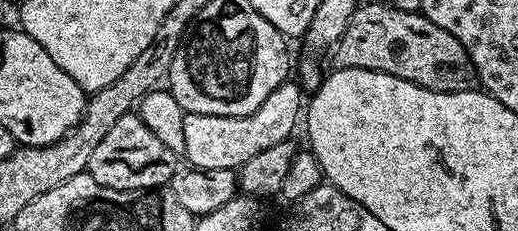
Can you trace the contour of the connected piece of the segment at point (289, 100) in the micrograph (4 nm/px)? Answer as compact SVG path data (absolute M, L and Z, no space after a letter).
M298 82L283 83L253 113L248 115L185 114L185 149L183 155L192 167L201 169L229 169L235 171L249 157L257 157L264 149L286 143L292 138L295 126L300 126L305 111L305 95Z

